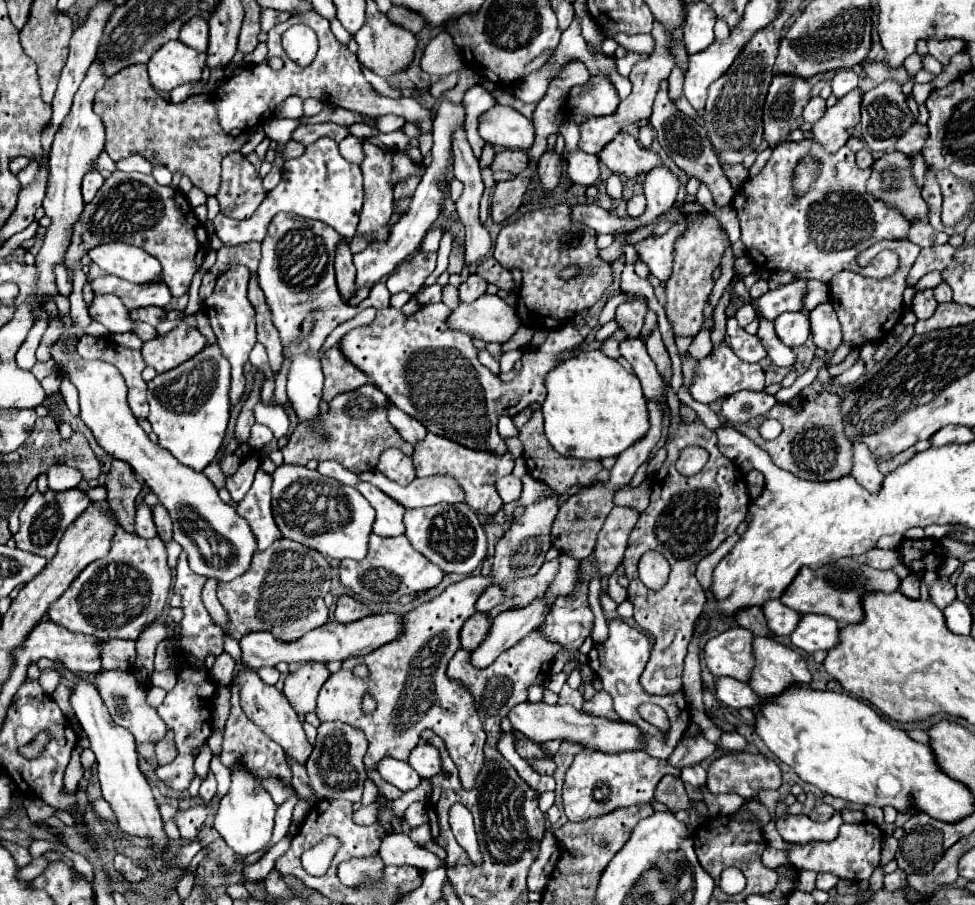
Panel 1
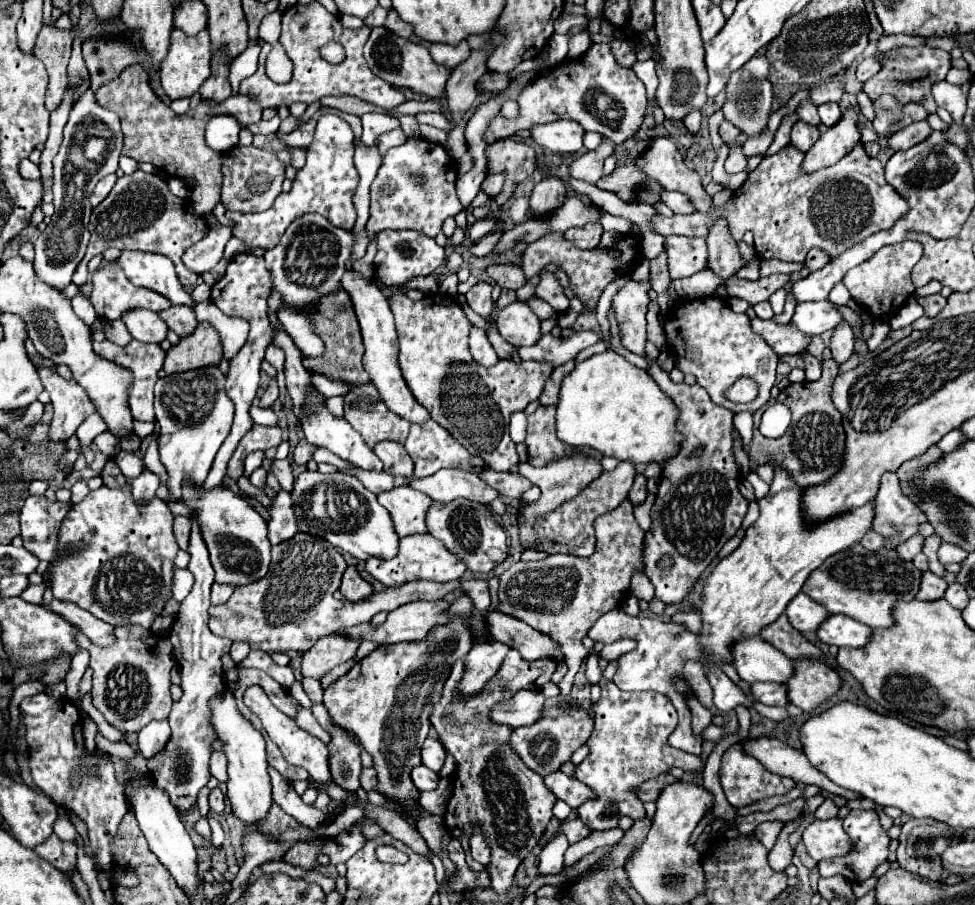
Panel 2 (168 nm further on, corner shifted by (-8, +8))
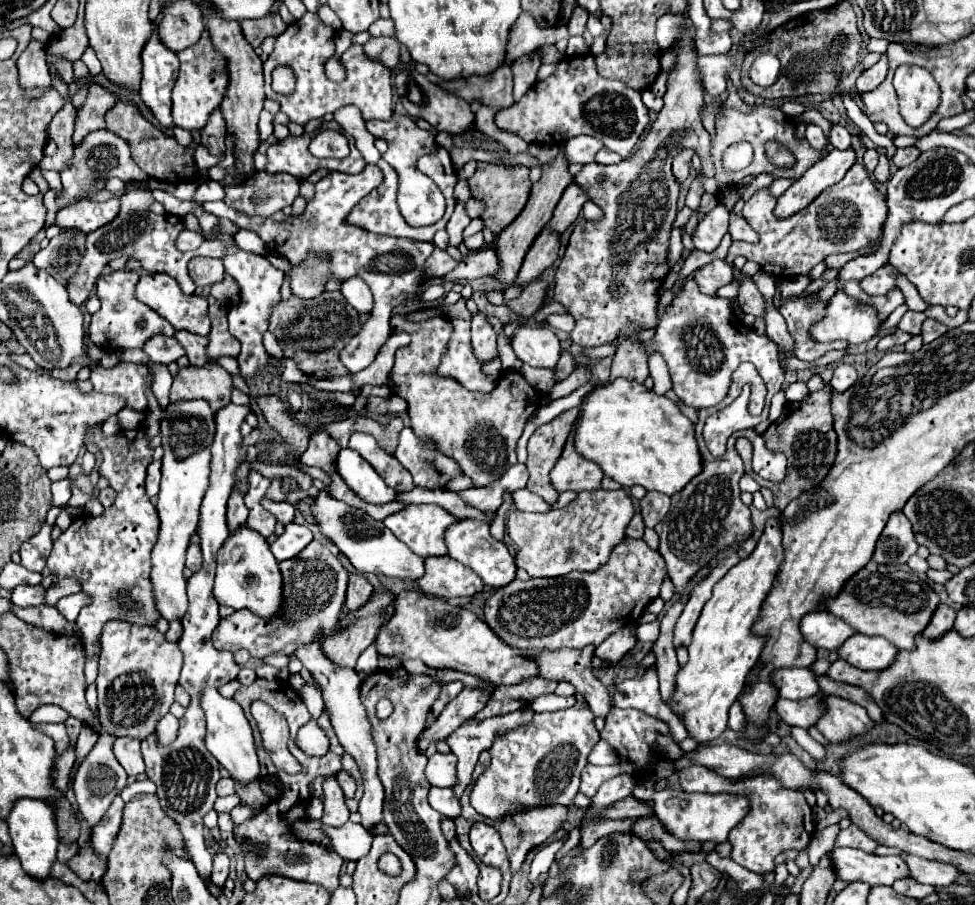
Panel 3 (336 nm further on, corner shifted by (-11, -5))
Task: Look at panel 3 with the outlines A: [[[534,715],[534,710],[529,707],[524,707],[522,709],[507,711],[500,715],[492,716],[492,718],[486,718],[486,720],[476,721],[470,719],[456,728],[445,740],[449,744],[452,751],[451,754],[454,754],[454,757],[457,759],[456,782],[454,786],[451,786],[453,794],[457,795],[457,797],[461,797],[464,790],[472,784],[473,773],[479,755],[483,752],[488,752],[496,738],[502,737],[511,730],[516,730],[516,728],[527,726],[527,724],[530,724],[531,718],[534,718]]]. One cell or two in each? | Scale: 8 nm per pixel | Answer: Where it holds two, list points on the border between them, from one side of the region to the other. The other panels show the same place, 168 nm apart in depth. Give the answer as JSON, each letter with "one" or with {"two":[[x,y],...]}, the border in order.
{"A":"one"}

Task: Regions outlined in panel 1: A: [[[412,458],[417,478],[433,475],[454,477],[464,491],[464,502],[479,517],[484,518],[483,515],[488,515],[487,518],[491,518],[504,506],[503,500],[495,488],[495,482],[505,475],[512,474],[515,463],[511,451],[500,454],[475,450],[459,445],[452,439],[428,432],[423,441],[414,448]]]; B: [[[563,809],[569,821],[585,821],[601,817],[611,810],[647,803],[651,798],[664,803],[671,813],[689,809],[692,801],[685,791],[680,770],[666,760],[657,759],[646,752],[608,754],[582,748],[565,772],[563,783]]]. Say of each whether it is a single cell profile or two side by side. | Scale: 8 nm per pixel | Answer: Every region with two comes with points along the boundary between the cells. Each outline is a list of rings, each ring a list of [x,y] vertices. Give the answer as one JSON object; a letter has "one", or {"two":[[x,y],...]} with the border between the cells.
{"A":"one","B":{"two":[[679,776],[666,774],[656,784],[654,797]]}}

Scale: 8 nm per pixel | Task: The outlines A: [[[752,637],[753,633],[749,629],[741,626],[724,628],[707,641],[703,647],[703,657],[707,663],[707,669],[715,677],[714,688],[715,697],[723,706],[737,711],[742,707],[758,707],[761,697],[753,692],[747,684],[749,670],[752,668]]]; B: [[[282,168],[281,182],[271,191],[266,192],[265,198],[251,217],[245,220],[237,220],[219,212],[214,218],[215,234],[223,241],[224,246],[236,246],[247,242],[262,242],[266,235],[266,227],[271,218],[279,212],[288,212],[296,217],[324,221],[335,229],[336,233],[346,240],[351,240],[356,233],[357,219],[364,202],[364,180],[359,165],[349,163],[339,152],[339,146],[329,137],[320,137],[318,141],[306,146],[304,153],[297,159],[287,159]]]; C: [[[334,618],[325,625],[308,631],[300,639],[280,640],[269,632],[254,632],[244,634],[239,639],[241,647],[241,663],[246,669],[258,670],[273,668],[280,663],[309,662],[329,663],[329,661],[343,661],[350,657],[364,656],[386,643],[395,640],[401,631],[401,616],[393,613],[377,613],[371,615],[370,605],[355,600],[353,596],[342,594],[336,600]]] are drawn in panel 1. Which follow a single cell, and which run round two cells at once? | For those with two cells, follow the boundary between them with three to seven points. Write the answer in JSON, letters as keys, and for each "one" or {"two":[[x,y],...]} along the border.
{"A":{"two":[[715,677],[726,675],[745,682]]},"B":"one","C":{"two":[[369,615],[344,623],[332,619]]}}

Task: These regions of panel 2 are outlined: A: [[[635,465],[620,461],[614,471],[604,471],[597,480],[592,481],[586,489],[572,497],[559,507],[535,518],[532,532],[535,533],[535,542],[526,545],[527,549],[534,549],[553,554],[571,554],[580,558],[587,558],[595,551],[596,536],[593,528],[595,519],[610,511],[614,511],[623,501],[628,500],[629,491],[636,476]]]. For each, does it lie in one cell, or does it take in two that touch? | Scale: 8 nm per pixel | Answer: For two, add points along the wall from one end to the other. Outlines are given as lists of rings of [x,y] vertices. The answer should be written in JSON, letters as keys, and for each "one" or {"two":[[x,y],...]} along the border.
{"A":"one"}

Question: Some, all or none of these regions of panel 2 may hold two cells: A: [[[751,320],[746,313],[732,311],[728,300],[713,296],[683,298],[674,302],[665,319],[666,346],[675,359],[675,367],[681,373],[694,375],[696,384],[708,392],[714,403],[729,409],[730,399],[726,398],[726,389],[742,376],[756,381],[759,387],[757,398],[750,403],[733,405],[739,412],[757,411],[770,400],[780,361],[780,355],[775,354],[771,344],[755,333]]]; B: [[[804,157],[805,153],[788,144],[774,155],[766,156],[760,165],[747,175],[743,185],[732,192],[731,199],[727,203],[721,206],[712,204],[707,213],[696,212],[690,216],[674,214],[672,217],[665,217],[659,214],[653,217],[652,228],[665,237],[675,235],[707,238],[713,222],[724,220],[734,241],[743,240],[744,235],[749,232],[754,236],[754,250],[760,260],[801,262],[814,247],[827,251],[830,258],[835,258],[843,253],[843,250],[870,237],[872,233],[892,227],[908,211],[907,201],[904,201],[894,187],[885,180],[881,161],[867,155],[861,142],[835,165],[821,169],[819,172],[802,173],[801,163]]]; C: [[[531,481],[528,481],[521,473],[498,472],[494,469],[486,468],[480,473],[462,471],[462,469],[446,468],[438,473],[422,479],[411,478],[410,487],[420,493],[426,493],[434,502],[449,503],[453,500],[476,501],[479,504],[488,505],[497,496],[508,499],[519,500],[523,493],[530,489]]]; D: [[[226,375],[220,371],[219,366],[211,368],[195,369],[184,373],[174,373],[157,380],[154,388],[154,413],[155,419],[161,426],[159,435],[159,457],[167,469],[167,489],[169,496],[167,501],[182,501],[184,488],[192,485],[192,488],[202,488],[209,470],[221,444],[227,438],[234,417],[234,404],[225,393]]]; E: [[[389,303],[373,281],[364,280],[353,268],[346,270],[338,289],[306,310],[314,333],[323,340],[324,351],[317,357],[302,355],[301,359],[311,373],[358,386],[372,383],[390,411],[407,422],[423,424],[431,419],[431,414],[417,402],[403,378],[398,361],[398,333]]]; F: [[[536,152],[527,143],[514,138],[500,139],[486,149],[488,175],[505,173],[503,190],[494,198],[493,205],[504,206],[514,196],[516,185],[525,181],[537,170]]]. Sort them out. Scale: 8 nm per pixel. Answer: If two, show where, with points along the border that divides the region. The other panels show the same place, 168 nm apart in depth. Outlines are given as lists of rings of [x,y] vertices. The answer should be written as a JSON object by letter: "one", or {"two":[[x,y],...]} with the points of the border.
{"A":"one","B":"one","C":{"two":[[478,473],[489,484],[499,495]]},"D":"one","E":{"two":[[341,283],[350,296],[356,315],[364,349],[361,361],[371,382]]},"F":"one"}

